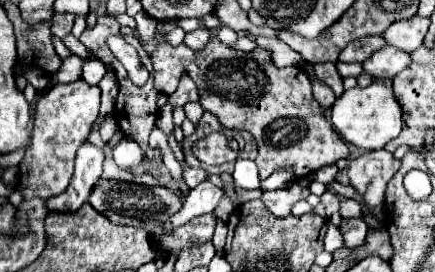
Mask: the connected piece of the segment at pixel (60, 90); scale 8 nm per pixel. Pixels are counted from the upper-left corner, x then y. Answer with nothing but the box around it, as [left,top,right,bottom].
[17,79,99,199]

